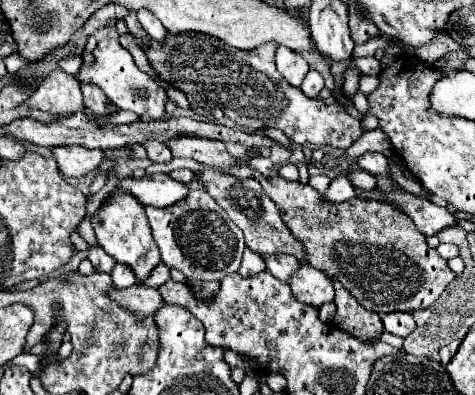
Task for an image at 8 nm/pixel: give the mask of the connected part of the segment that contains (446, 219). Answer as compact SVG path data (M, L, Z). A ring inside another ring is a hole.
M385 192L391 200L391 204L399 206L401 210L407 212L407 216L415 222L415 226L425 234L425 236L435 236L447 226L457 224L455 214L451 214L447 208L437 206L425 198L417 198L409 192Z

